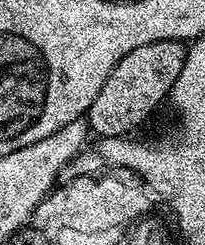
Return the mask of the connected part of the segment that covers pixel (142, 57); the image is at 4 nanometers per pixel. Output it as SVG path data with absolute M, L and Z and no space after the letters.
M157 40L153 44L141 44L141 48L133 48L129 56L121 56L109 72L105 84L101 84L101 92L97 92L97 100L88 108L85 119L90 133L99 138L121 138L130 135L159 105L168 101L173 84L177 84L177 76L181 76L181 68L185 68L187 46L177 40Z

